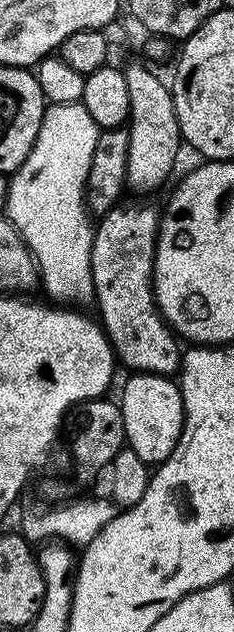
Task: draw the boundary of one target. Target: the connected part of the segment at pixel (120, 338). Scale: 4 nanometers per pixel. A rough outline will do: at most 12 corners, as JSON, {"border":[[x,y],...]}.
{"border":[[117,203],[94,226],[98,320],[136,373],[178,374],[155,303],[160,210]]}

